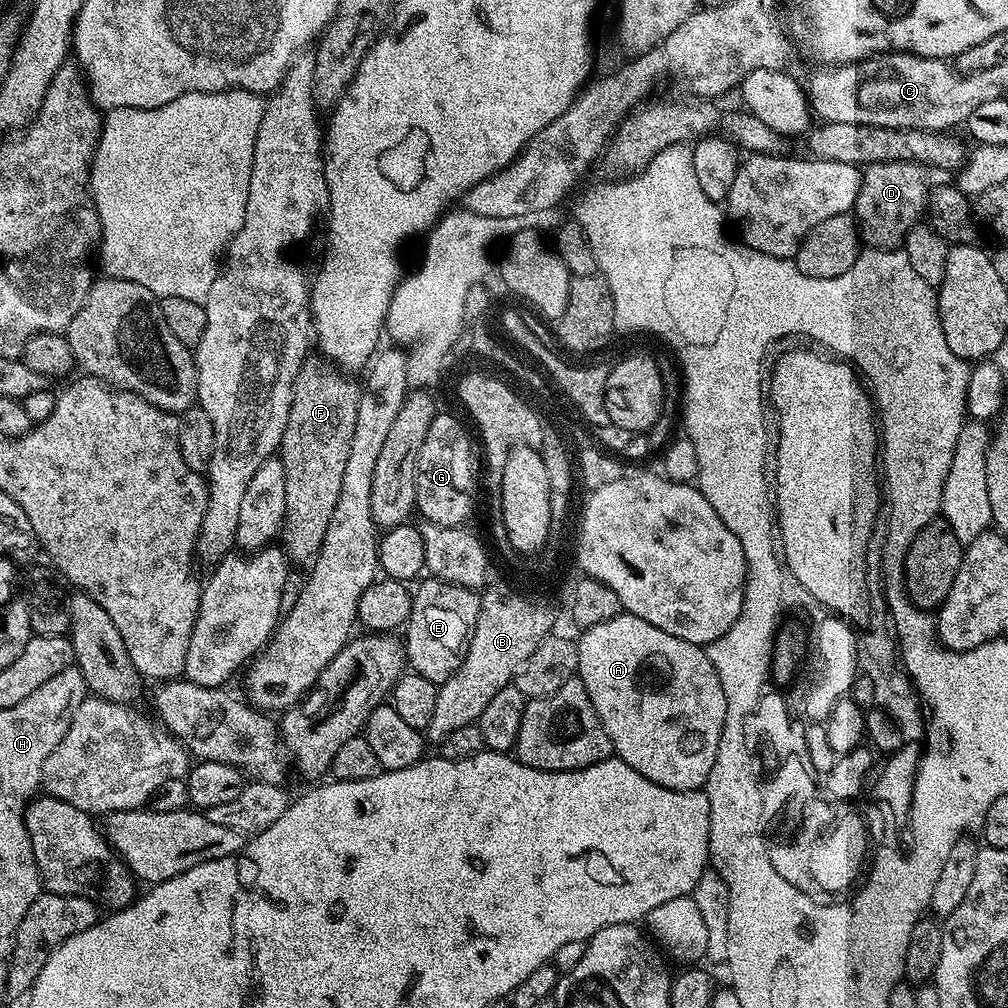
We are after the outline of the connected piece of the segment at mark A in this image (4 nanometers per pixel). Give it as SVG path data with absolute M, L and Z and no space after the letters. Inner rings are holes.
M621 611L619 616L610 618L610 622L598 622L598 626L583 629L579 637L576 649L578 650L578 666L576 671L582 686L586 686L586 694L590 694L590 702L606 730L606 734L612 743L613 753L619 759L625 760L638 774L650 778L663 788L669 788L675 792L694 792L703 789L710 766L714 766L714 754L718 754L718 738L722 738L722 726L726 718L726 696L722 694L722 684L718 682L718 674L710 662L707 651L699 644L691 644L682 638L674 638L674 634L666 634L666 630L658 630L658 626L650 626L642 618L632 616L626 611Z

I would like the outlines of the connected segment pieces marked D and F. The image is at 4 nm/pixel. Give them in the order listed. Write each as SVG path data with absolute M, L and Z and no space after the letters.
M895 160L870 164L863 169L854 215L860 239L869 248L896 250L904 243L904 235L926 212L930 200L930 184L924 181L925 169L911 160Z
M312 354L300 367L292 391L290 418L286 418L286 430L278 449L282 470L286 470L286 514L278 540L284 555L293 565L311 565L320 555L320 547L326 538L326 526L330 526L334 506L338 506L338 493L342 491L342 474L346 471L346 457L350 455L350 441L354 439L354 422L358 422L358 402L362 391L361 385L357 381L355 384L348 376L351 375L345 374L337 365Z

